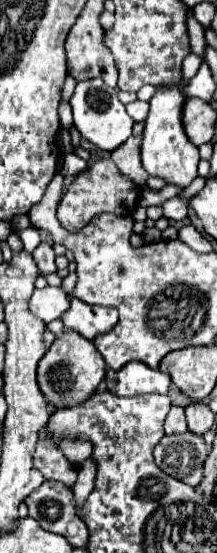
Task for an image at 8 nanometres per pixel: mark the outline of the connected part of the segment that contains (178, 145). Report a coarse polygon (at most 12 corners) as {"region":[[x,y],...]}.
{"region":[[187,81],[149,101],[145,171],[179,187],[197,177],[199,149],[185,137]]}

